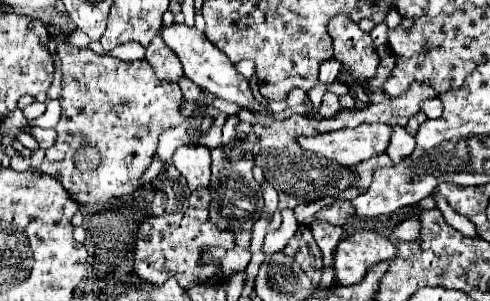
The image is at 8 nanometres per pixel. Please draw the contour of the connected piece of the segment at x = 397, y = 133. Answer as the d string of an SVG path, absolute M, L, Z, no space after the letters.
M394 126L392 128L392 142L388 144L386 154L392 158L392 162L402 162L412 154L414 146L416 146L416 140L402 126Z

